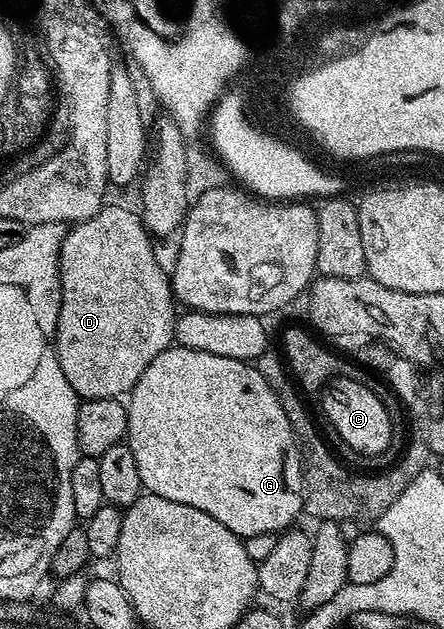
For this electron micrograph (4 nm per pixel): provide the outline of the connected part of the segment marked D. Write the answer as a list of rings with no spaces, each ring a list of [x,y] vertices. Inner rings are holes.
[[[103,204],[102,210],[96,215],[92,215],[87,221],[77,222],[71,228],[67,232],[66,238],[62,240],[62,250],[58,256],[58,274],[62,284],[62,306],[58,312],[58,330],[54,333],[54,350],[58,352],[58,362],[60,363],[60,371],[64,371],[64,379],[68,379],[68,383],[72,383],[72,391],[76,391],[79,398],[83,400],[121,398],[123,395],[129,394],[140,379],[140,375],[144,375],[148,363],[152,363],[152,359],[156,359],[156,355],[171,348],[174,341],[176,298],[174,289],[170,285],[170,274],[163,271],[160,263],[157,262],[156,245],[152,240],[152,234],[146,230],[146,224],[142,222],[141,216],[135,210],[133,213],[132,210],[125,209],[122,205],[110,204]]]

